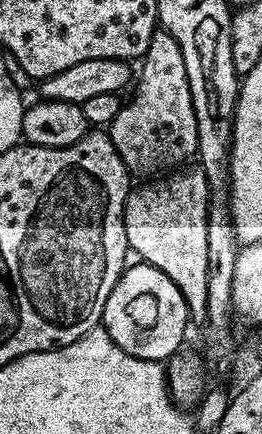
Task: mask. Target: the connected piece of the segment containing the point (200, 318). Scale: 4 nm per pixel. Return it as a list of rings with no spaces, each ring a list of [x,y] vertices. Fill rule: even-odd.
[[[187,168],[130,188],[124,203],[124,233],[130,250],[135,255],[137,253],[142,262],[166,273],[174,281],[189,309],[190,326],[196,329],[208,324],[206,305],[210,261],[207,225],[211,192],[206,170]]]

